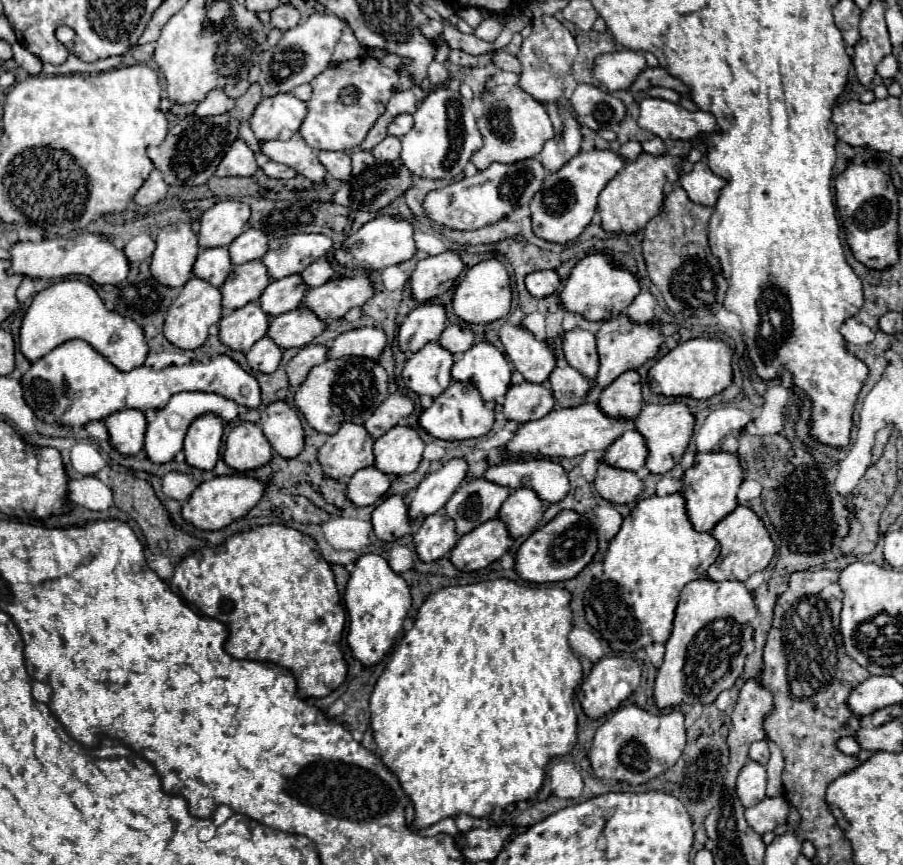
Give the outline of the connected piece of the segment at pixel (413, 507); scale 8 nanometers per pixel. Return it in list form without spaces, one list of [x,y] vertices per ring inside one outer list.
[[[456,457],[446,461],[438,471],[432,471],[424,477],[422,485],[412,495],[410,501],[410,519],[420,525],[428,515],[438,513],[446,501],[456,493],[460,483],[468,473],[468,461],[464,457]]]

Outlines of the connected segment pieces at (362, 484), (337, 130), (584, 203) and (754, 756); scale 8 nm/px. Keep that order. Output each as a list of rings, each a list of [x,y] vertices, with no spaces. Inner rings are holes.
[[[372,467],[360,469],[348,481],[348,497],[354,505],[374,505],[390,489],[390,475]]]
[[[358,57],[352,61],[344,61],[338,65],[328,67],[318,77],[314,77],[312,85],[312,99],[308,101],[308,115],[300,127],[300,137],[312,147],[312,149],[330,149],[330,151],[354,151],[360,147],[376,119],[386,111],[388,99],[394,95],[394,91],[400,91],[400,77],[396,69],[386,67],[374,57]]]
[[[590,149],[574,155],[562,169],[550,173],[542,189],[530,201],[532,227],[536,237],[552,243],[568,243],[576,239],[592,221],[598,209],[598,195],[606,183],[622,169],[624,159],[612,149]]]
[[[756,741],[756,743],[750,745],[750,759],[752,761],[758,761],[760,765],[766,765],[768,757],[770,757],[770,751],[768,751],[766,741]]]

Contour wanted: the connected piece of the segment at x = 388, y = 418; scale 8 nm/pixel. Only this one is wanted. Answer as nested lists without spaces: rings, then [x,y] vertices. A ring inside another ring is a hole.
[[[388,395],[384,403],[370,415],[364,427],[372,437],[380,437],[382,433],[398,425],[402,419],[410,417],[412,411],[414,411],[414,401],[408,395]]]

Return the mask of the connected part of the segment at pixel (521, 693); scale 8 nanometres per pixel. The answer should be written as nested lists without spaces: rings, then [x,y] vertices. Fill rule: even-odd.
[[[510,579],[442,587],[436,593],[428,595],[428,599],[416,613],[414,627],[396,641],[390,653],[390,661],[384,673],[378,677],[370,697],[370,713],[372,713],[370,719],[376,741],[376,755],[398,777],[402,789],[412,799],[416,809],[414,825],[418,829],[430,827],[440,819],[454,817],[460,811],[472,817],[486,817],[492,813],[494,807],[504,809],[512,803],[534,799],[544,781],[544,769],[550,757],[560,757],[572,751],[576,743],[576,725],[578,725],[572,699],[574,699],[574,689],[582,681],[582,665],[580,659],[572,653],[568,643],[568,633],[572,629],[572,617],[574,617],[570,609],[570,597],[572,597],[570,591],[560,587],[530,587],[530,585],[518,585]]]

